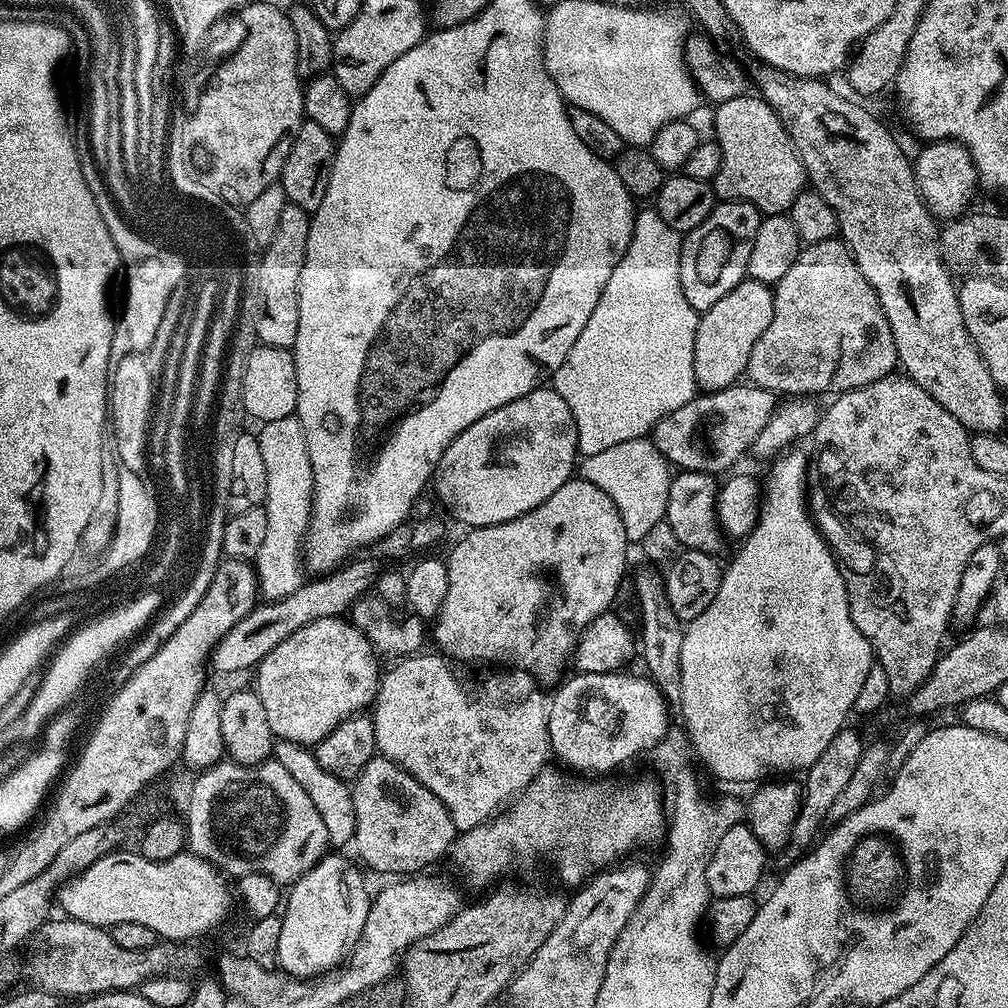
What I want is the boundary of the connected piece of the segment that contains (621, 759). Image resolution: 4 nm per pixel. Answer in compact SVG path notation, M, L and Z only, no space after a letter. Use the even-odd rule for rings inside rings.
M577 671L563 681L550 696L548 706L548 733L552 739L551 755L576 772L612 772L639 752L655 749L670 730L670 709L658 686L647 675L624 676L623 671L586 673Z

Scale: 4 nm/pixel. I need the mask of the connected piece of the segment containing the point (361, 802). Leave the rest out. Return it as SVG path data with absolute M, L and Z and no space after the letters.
M373 756L370 762L358 774L351 785L354 798L354 822L356 823L356 839L354 841L355 855L365 865L369 864L376 872L400 872L396 874L420 874L431 866L435 860L449 855L450 849L456 843L458 835L454 822L442 806L442 802L426 786L422 786L404 768L390 762L385 756Z

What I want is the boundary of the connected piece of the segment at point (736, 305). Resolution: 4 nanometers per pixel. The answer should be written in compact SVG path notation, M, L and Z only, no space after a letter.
M745 278L741 284L734 286L734 290L726 294L726 298L714 302L714 306L700 316L698 334L694 340L694 374L697 385L704 392L717 392L723 388L729 388L747 373L750 354L758 338L766 334L766 326L770 326L770 318L774 318L773 289L762 281L751 278Z

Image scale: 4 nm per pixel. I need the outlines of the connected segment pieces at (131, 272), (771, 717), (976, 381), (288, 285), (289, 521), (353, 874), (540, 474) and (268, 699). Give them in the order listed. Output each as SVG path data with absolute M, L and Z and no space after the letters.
M162 254L162 258L128 258L130 262L122 265L122 280L124 276L124 309L119 309L114 338L110 346L110 354L113 361L118 361L132 353L147 353L148 348L154 342L154 334L158 334L158 325L162 323L162 313L166 310L166 302L177 295L179 285L185 283L181 275L181 262L174 255Z
M785 451L771 461L772 469L768 472L768 481L763 481L762 484L760 516L752 528L752 533L743 537L741 544L744 545L723 569L718 594L714 594L714 602L710 602L710 606L706 606L706 610L702 610L698 618L687 621L682 638L682 702L678 712L679 715L684 715L683 727L686 729L691 751L698 757L699 763L701 760L718 779L729 780L732 784L748 784L751 780L764 782L777 774L800 774L817 762L826 746L845 727L844 719L847 718L848 711L851 713L855 709L858 690L866 679L866 674L870 674L874 663L871 639L860 632L850 618L849 585L844 584L844 576L840 573L827 542L823 540L825 537L806 507L806 456L804 460L803 454L796 451Z
M752 58L749 63L745 63L744 69L747 77L754 80L757 93L763 97L768 105L776 111L779 120L783 124L783 128L787 130L788 137L792 139L793 146L796 147L796 153L800 156L800 161L806 173L806 180L809 185L822 198L826 198L826 202L834 210L836 215L836 227L838 229L839 239L843 240L848 246L849 252L852 253L856 260L858 270L862 270L862 274L866 278L866 282L870 282L870 286L878 294L882 310L886 314L886 322L890 322L890 330L894 334L894 346L896 347L896 359L899 367L903 369L909 380L913 380L918 386L922 386L922 390L926 390L926 394L930 394L930 398L934 398L934 402L938 402L938 406L942 406L946 410L950 410L950 414L954 414L954 418L958 418L958 422L972 434L996 434L1001 431L1000 427L1004 424L1004 400L1001 389L996 387L994 378L990 378L990 370L986 370L986 362L982 362L982 358L978 354L978 350L974 346L974 342L970 342L970 334L966 334L966 322L962 322L962 310L960 309L960 293L957 285L952 285L952 280L948 277L950 273L949 265L946 263L946 257L940 247L940 232L938 231L937 221L934 219L927 206L924 205L924 199L920 197L920 191L916 185L916 173L914 171L913 161L910 156L900 149L900 144L896 141L894 133L890 132L885 124L878 120L870 111L864 107L854 104L834 89L830 88L827 81L819 77L805 76L789 76L788 73L770 67L759 60Z
M288 203L286 210L282 210L282 222L278 222L278 231L274 238L270 238L268 247L263 249L259 257L254 275L260 283L260 300L264 303L265 320L257 322L256 336L260 339L257 341L267 347L289 350L296 347L296 298L304 265L304 245L310 238L311 225L309 213Z
M294 414L267 420L259 428L256 437L266 467L264 507L267 516L265 541L258 550L254 567L259 593L269 602L294 593L304 583L303 542L312 514L313 467L310 466L301 422Z
M325 854L306 874L292 881L280 916L279 971L299 980L315 980L339 969L355 952L362 926L366 926L366 914L370 914L372 896L364 885L361 865L352 860L347 860L344 854Z
M550 386L535 388L530 394L522 394L522 398L514 398L514 402L486 414L486 418L478 418L474 426L462 430L462 434L446 446L446 454L442 454L436 464L435 499L440 499L445 510L458 523L468 524L464 526L469 529L510 522L546 502L558 486L573 479L578 468L577 442L578 434L570 406L566 406L566 402L562 402Z
M339 616L318 618L278 643L254 668L254 690L262 698L262 707L270 721L270 730L277 740L315 746L346 718L373 707L382 675L381 661L372 643L356 629L351 619Z

